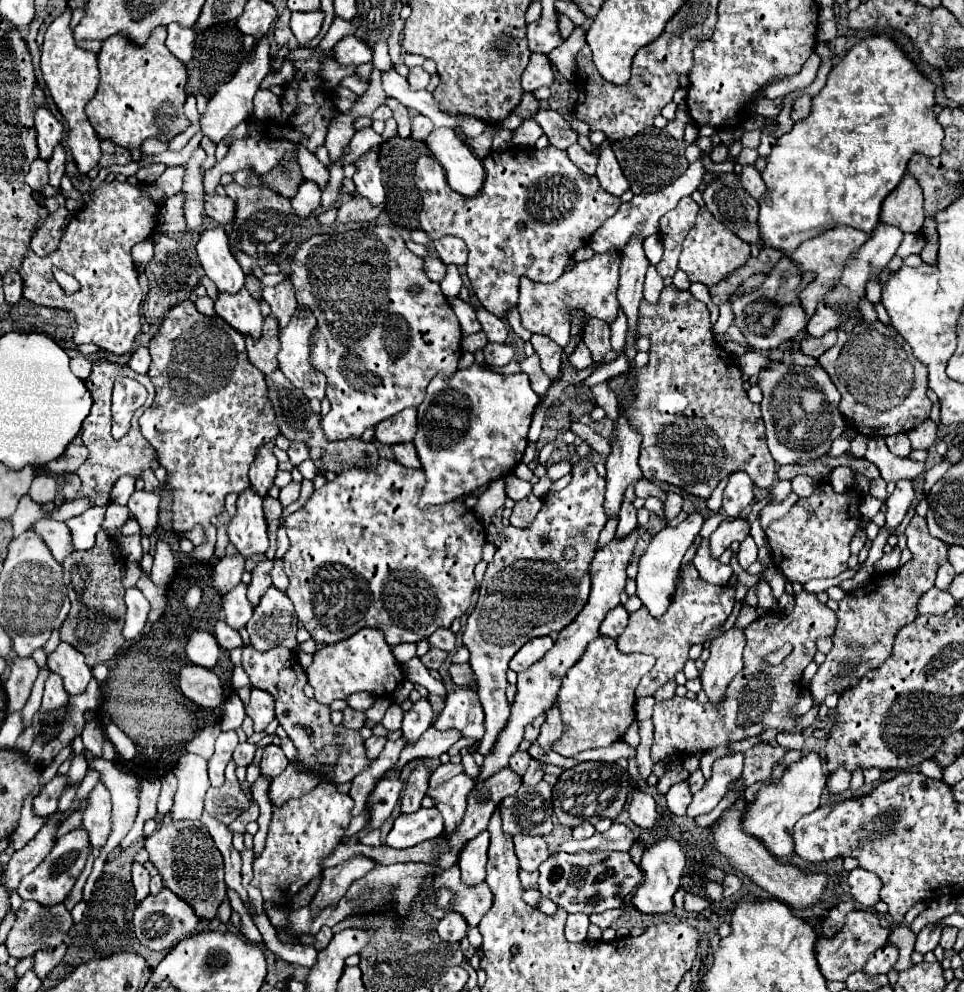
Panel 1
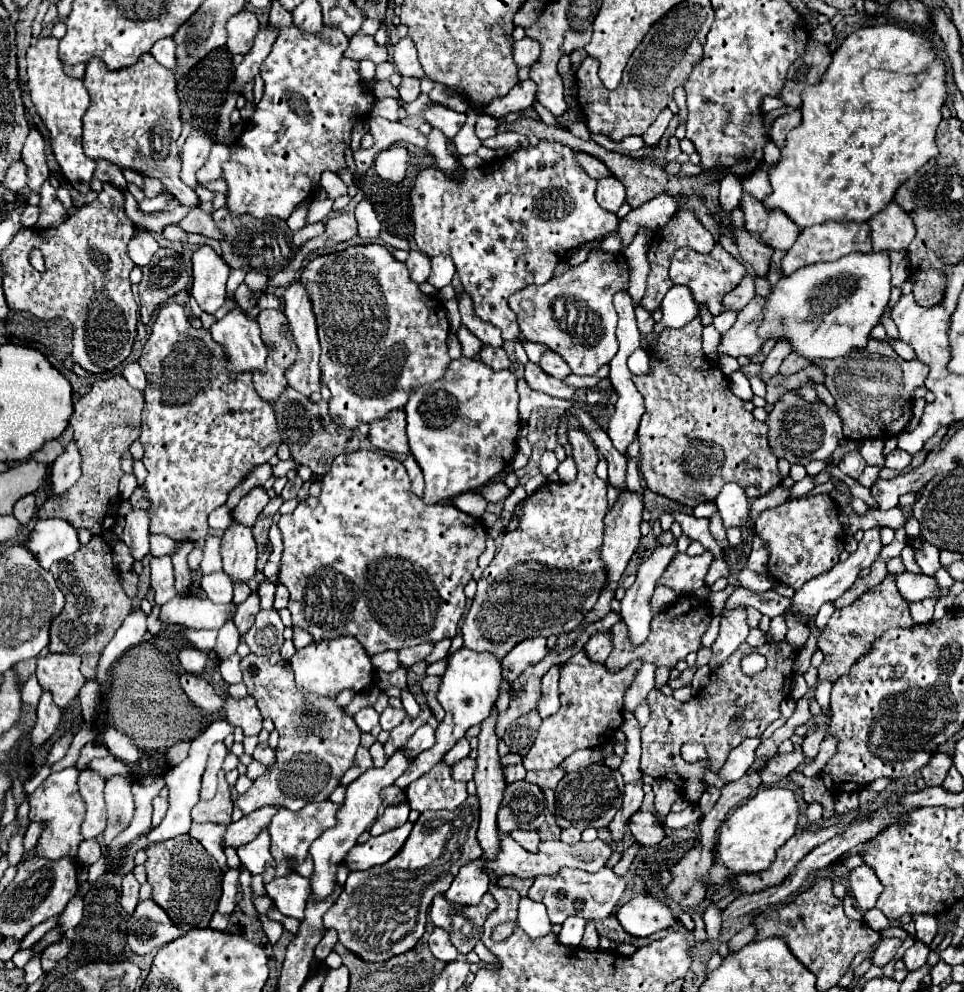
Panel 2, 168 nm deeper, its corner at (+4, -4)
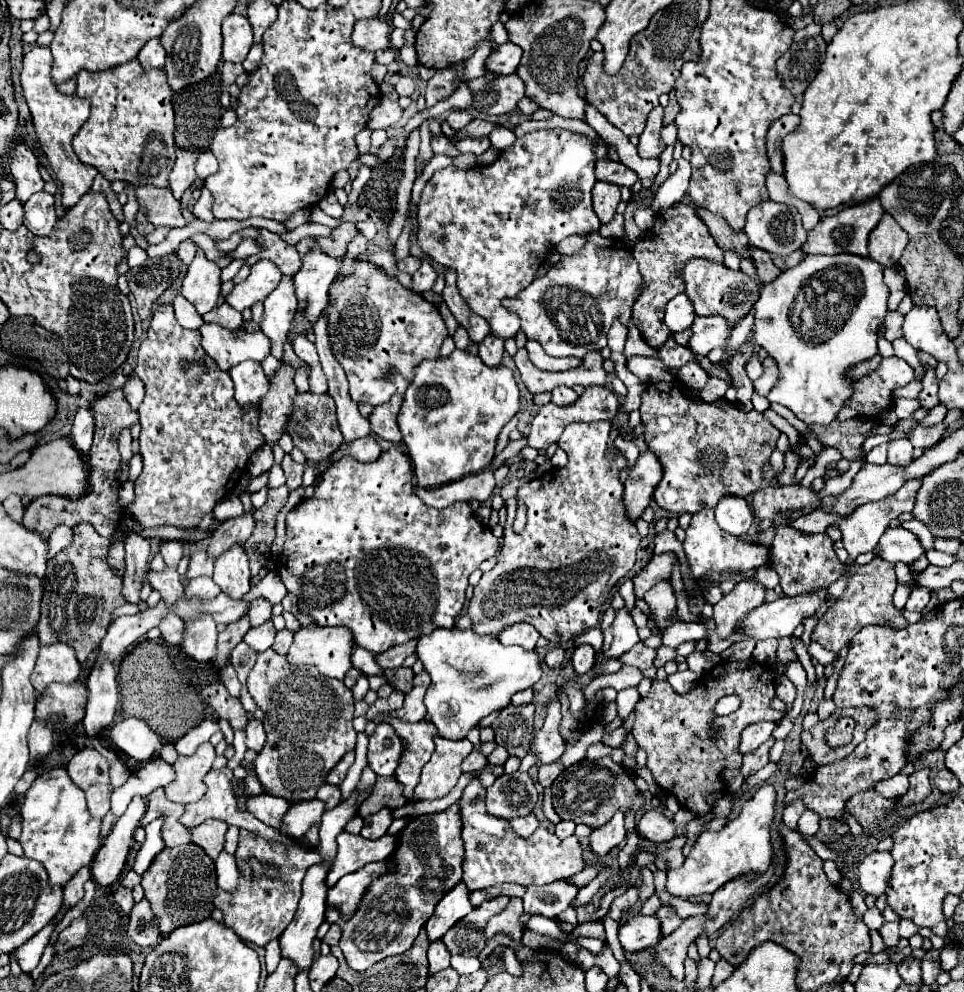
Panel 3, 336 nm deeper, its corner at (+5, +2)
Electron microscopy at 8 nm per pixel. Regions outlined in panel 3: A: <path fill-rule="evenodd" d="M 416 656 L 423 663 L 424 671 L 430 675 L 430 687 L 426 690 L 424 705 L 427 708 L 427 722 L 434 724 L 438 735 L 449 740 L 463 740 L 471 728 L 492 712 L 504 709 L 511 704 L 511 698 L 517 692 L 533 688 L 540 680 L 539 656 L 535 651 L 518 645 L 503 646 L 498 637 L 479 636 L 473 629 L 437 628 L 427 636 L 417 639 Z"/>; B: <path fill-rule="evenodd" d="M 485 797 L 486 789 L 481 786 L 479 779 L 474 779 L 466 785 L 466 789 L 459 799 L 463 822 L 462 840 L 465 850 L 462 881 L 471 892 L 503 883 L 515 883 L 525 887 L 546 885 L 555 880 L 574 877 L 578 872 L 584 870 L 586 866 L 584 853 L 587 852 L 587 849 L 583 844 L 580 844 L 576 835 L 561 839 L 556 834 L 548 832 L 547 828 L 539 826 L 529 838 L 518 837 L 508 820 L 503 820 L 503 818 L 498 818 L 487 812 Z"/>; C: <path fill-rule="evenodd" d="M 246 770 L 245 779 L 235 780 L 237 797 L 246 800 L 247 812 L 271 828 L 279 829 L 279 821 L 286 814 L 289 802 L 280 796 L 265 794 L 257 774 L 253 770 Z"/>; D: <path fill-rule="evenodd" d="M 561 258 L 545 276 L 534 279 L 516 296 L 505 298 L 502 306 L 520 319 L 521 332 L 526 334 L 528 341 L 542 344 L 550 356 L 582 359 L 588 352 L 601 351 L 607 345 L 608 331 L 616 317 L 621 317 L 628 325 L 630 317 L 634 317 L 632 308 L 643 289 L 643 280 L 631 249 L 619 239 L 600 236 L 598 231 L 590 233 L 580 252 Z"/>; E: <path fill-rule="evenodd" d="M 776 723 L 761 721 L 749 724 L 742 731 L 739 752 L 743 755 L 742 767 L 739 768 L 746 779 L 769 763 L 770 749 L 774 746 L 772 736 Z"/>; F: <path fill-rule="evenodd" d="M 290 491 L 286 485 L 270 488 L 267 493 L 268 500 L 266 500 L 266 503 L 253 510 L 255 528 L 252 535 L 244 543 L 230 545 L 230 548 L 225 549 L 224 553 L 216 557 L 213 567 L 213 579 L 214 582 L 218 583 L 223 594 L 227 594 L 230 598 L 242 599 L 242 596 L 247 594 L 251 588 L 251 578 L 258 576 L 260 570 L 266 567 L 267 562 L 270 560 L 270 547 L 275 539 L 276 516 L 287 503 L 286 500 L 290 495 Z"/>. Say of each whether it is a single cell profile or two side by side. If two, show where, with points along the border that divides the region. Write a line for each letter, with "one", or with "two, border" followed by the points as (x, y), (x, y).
A: one
B: one
C: two, border (245, 779), (245, 789), (249, 793), (256, 795), (263, 793)
D: one
E: two, border (771, 736), (756, 749), (743, 755)
F: two, border (244, 543), (250, 573), (253, 576)

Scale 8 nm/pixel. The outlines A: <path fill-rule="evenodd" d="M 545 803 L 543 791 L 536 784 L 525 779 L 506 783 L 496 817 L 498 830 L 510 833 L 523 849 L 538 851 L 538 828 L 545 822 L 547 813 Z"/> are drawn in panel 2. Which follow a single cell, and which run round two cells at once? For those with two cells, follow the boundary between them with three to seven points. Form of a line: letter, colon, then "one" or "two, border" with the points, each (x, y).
A: two, border (537, 831), (534, 829), (518, 828), (509, 832)

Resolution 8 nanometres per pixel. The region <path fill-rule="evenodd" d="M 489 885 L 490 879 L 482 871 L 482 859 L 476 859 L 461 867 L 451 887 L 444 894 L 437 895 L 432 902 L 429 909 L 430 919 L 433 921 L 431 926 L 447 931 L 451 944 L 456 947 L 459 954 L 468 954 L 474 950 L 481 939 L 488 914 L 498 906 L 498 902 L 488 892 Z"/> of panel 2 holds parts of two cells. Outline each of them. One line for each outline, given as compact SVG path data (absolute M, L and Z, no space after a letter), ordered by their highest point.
M476 859L460 868L444 896L450 904L476 906L482 902L489 885L490 879L482 871L482 859Z
M486 892L482 902L476 906L450 904L444 894L434 898L429 909L433 927L443 928L450 934L451 944L459 954L468 954L481 939L483 925L498 902L492 894Z

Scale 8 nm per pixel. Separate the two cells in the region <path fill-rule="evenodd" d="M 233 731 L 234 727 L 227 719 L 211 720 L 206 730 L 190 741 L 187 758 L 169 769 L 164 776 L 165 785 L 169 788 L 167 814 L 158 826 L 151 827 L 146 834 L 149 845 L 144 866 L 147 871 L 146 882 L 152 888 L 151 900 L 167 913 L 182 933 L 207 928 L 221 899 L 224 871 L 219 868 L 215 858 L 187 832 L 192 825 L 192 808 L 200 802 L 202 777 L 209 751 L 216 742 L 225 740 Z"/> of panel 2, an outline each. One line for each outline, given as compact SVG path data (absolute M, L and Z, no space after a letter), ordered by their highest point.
M227 719L211 720L206 730L202 734L199 734L197 738L194 738L193 741L190 741L187 758L182 760L181 764L172 767L166 772L164 782L169 788L169 808L167 809L166 816L163 817L163 821L158 826L151 827L151 831L148 831L148 834L146 834L149 845L164 842L165 840L170 840L171 838L175 838L175 836L184 835L189 832L192 825L192 808L200 802L202 777L207 765L209 751L216 742L225 740L226 736L233 734L233 731L234 727L231 727Z
M189 834L147 845L145 868L147 883L152 888L151 900L161 907L182 933L209 926L222 895L224 871Z

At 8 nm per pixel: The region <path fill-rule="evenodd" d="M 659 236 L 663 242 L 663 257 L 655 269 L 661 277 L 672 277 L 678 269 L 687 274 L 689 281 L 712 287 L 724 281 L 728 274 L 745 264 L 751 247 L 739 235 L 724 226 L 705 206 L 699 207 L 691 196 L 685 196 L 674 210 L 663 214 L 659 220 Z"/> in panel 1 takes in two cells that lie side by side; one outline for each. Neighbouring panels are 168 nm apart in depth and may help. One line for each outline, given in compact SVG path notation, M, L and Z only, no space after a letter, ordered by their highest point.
M685 196L674 210L663 214L659 220L659 236L663 242L663 257L655 269L661 277L672 277L678 270L683 242L695 225L699 205L691 196Z
M703 206L699 207L695 225L683 242L678 269L687 274L689 281L701 282L705 286L712 287L724 281L728 274L745 264L749 259L750 251L751 247L747 242L741 240L739 235L724 226L723 222Z

